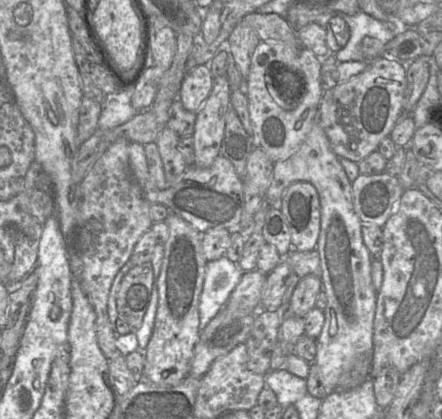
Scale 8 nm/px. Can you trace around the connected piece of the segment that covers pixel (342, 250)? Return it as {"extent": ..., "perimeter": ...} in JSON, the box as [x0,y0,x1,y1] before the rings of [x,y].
{"extent":[266,121,378,394],"perimeter":[[[318,121],[296,153],[274,163],[266,197],[280,201],[286,189],[298,181],[311,183],[320,201],[321,229],[316,249],[321,261],[322,289],[326,293],[327,305],[323,310],[324,325],[316,340],[316,357],[312,363],[319,368],[319,377],[328,394],[335,390],[341,375],[350,371],[355,361],[374,354],[373,330],[378,292],[371,276],[373,256],[363,241],[362,221],[354,209],[351,182]]]}

